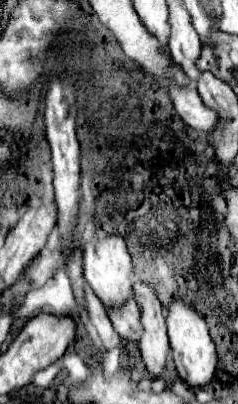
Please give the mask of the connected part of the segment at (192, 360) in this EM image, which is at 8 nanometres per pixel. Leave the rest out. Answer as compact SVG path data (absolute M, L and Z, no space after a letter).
M177 298L167 306L167 328L169 328L169 344L173 352L173 362L177 366L179 376L189 386L207 384L215 374L217 354L215 354L215 344L209 336L207 322L203 320L203 316L189 302L183 302L181 298Z

